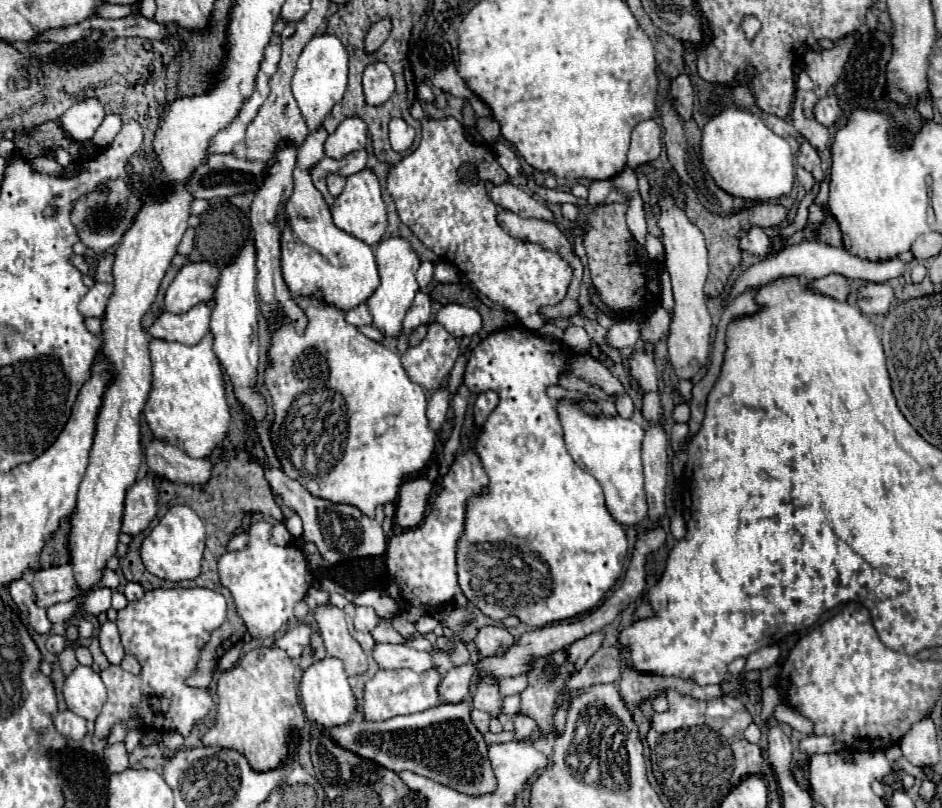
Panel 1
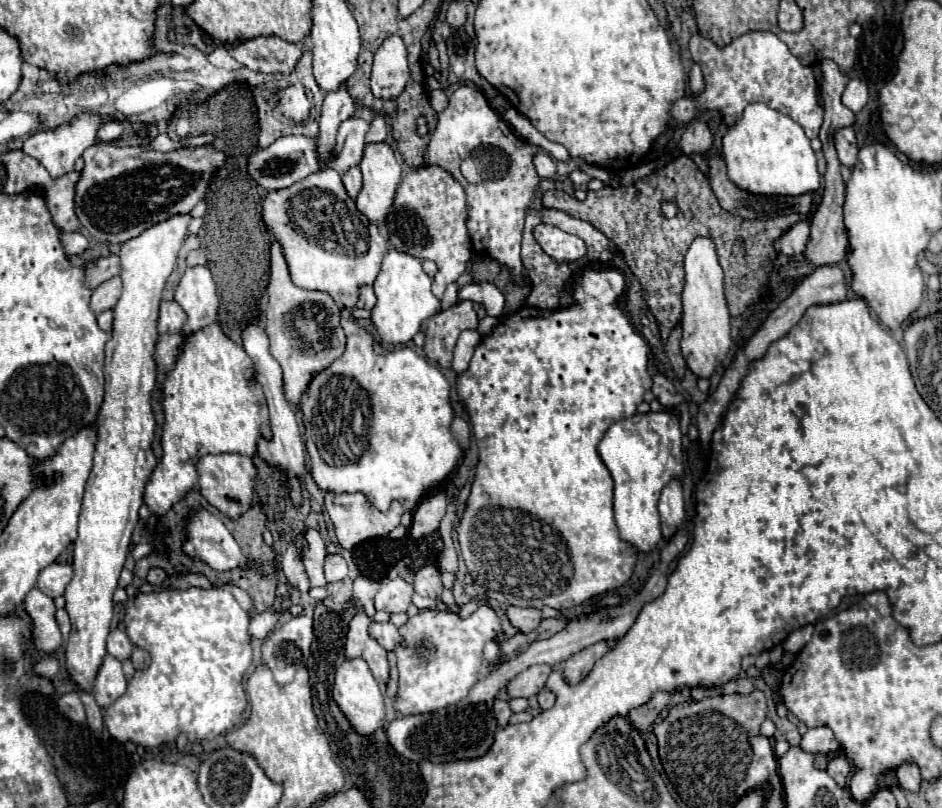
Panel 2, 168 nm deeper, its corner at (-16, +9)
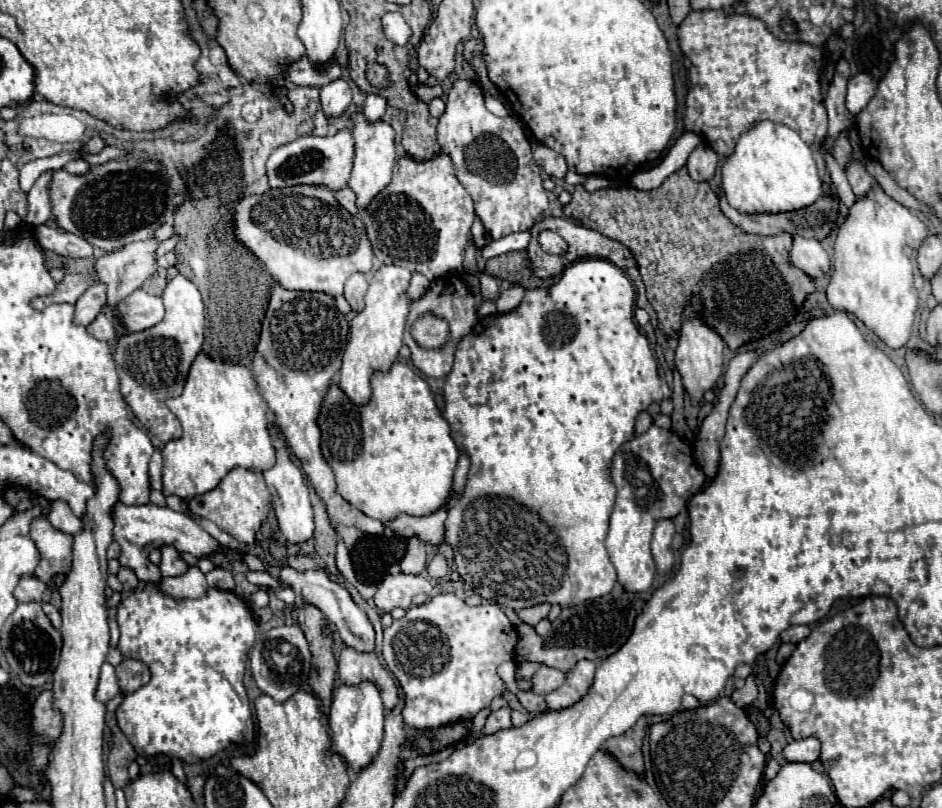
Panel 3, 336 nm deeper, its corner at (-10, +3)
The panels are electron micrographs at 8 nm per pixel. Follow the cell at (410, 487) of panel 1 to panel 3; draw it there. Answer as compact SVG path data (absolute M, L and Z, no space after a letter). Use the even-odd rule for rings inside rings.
M410 537L408 547L406 547L406 555L400 563L402 573L410 573L410 575L422 573L426 569L426 561L428 561L428 557L426 557L424 541L420 541L418 537Z

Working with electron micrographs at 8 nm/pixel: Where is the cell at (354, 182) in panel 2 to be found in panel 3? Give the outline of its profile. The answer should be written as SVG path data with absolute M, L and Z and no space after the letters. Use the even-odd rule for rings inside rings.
M344 187L344 189L338 189L338 191L334 191L334 195L336 195L336 201L344 207L344 209L348 209L350 213L358 213L358 209L356 209L356 195L354 195L354 191L350 189L350 187Z

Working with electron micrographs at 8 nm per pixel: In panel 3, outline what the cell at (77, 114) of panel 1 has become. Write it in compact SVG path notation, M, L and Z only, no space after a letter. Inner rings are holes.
M46 171L38 177L38 181L34 183L34 187L28 193L28 215L24 219L24 223L28 225L42 225L50 219L52 215L52 205L50 205L50 181L52 181L54 171Z

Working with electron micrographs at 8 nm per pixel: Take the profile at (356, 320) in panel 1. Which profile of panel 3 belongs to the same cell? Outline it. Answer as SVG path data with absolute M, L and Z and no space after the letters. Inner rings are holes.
M354 273L348 281L346 281L346 287L344 287L344 297L346 301L350 303L352 311L360 313L364 309L364 293L366 293L366 275L364 273Z

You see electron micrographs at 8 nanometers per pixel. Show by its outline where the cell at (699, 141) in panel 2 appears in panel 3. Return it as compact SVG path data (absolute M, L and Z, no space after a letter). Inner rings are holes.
M698 145L690 157L688 157L688 173L690 177L694 177L694 181L708 181L718 165L718 155L714 153L714 149L710 149L708 145Z

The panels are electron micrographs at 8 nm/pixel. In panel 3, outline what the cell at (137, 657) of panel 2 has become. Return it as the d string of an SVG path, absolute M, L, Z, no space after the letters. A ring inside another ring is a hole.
M124 659L116 667L116 675L120 681L120 689L124 693L132 693L134 689L138 689L138 687L146 685L146 681L150 681L148 665L138 661L138 659Z

